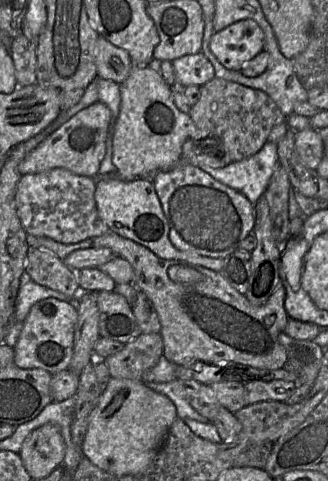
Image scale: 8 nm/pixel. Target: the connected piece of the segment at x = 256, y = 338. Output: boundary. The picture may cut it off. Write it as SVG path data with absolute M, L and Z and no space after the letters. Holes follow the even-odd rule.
M115 232L76 244L27 235L27 243L28 246L51 252L61 260L76 250L99 247L109 248L117 257L127 260L134 270L132 285L147 296L158 314L164 342L163 356L176 366L206 363L222 368L246 366L276 370L283 368L287 362L286 351L278 341L289 319L284 307L286 290L281 283L264 304L255 305L234 289L220 272L185 261L160 258L148 248ZM173 266L196 271L202 279L195 278L191 273L189 282L175 283L168 275L169 268Z

